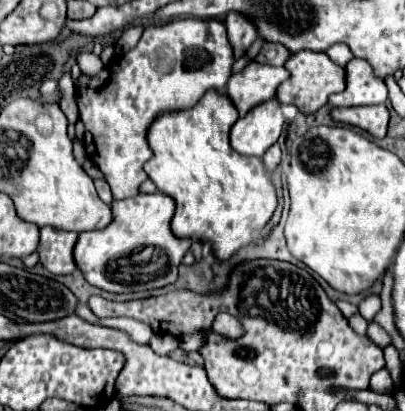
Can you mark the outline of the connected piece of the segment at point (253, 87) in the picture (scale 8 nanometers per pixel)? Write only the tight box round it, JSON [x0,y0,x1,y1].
[227,61,289,117]

